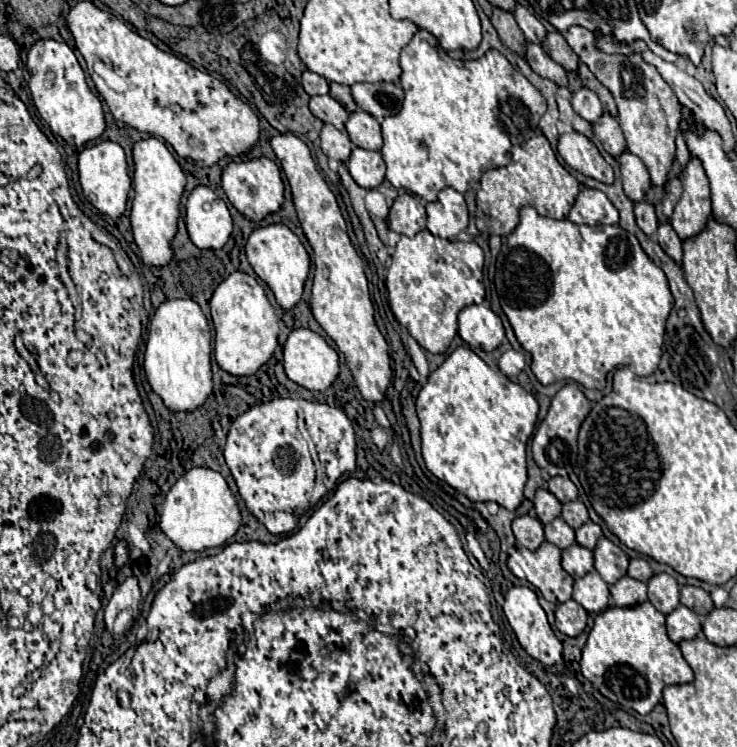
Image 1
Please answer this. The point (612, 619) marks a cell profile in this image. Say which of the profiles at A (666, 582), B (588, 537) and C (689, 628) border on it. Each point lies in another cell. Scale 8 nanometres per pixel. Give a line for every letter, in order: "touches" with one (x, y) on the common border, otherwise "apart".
A: touches (656, 608)
B: apart
C: touches (667, 632)

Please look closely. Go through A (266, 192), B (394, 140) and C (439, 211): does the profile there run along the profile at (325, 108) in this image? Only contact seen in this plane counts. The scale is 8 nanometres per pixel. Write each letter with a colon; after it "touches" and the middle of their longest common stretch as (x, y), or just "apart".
A: apart
B: apart
C: apart

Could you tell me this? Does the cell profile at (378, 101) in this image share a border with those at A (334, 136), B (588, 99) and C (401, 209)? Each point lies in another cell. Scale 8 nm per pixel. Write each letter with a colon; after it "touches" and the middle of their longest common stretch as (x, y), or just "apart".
A: apart
B: apart
C: apart

